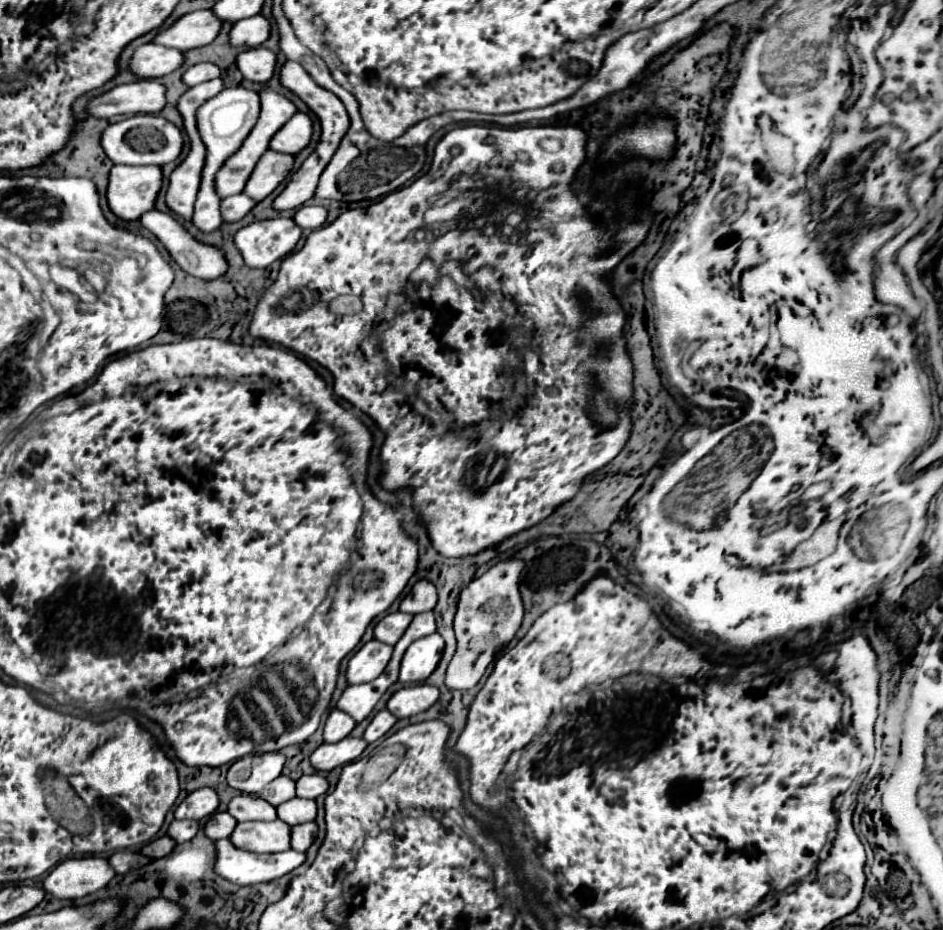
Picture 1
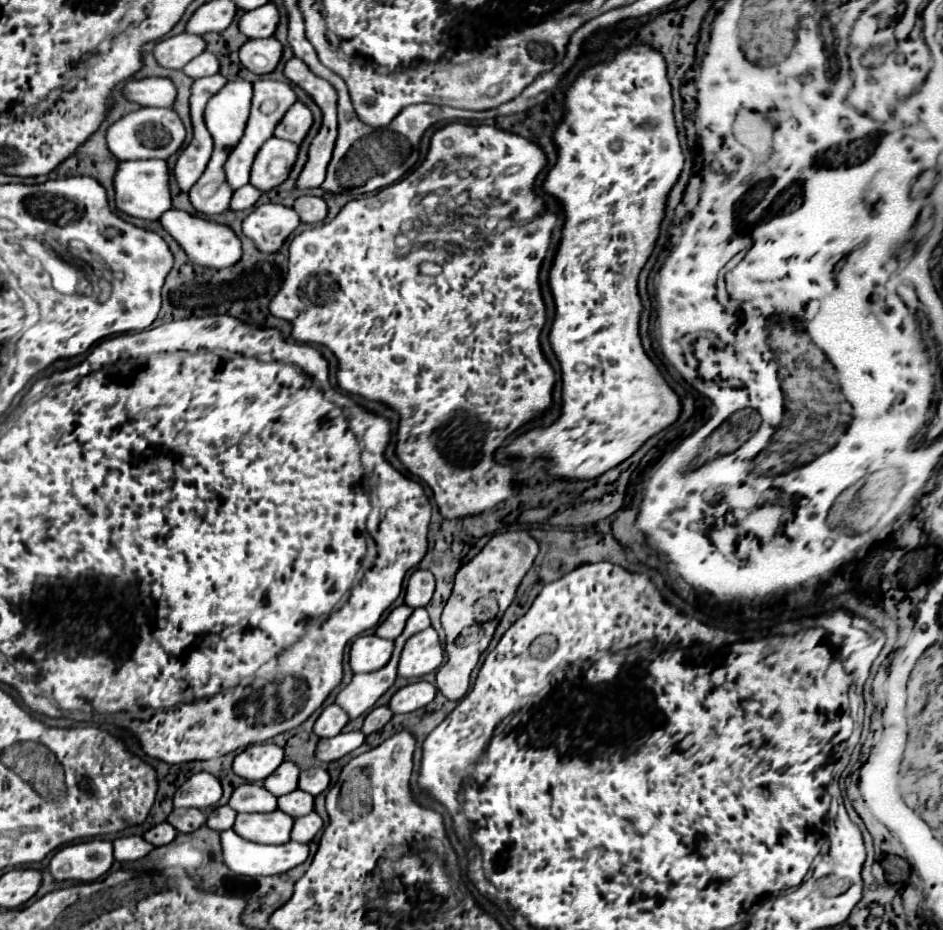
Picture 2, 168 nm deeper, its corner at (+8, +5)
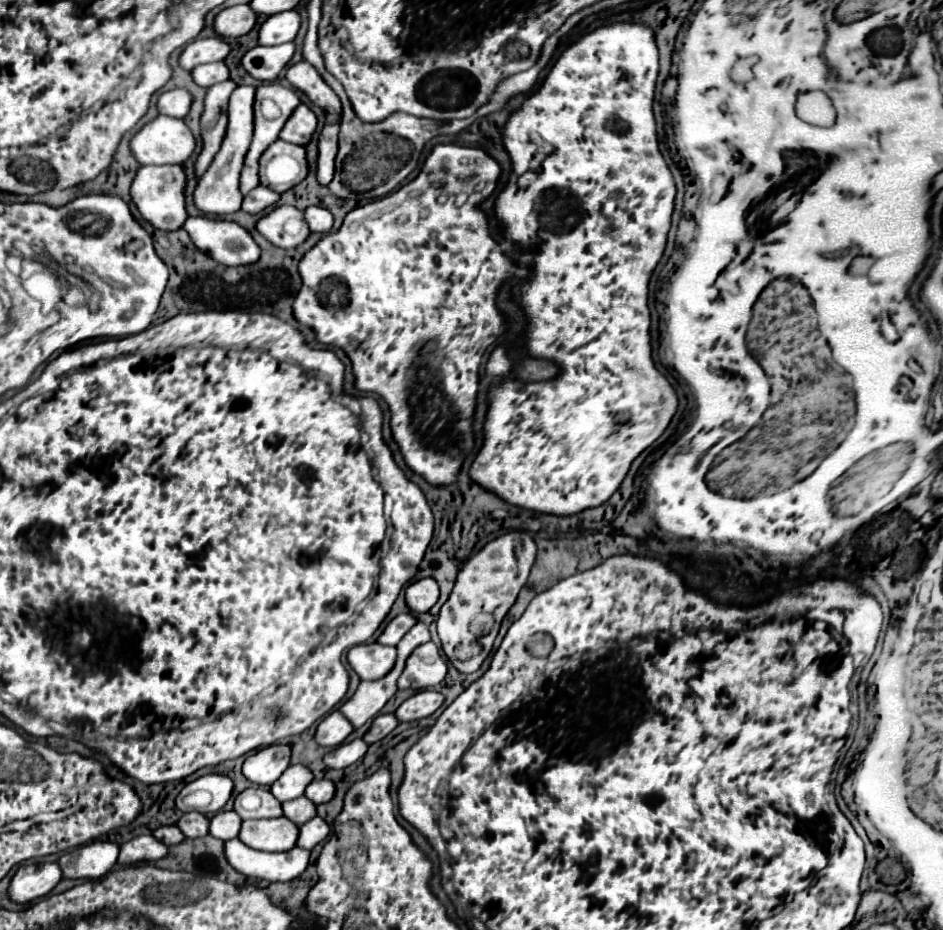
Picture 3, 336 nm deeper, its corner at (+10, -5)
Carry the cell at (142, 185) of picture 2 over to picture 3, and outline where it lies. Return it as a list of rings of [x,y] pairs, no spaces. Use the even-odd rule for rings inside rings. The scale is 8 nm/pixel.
[[[182,164],[172,166],[142,166],[132,184],[132,200],[138,206],[140,214],[158,230],[180,230],[186,222],[186,172]]]

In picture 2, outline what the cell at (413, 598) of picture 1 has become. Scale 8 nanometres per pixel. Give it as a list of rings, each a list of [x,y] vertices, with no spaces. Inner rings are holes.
[[[416,570],[408,580],[404,604],[410,606],[410,608],[426,606],[430,602],[432,594],[434,594],[434,576],[432,576],[432,572],[430,570]]]

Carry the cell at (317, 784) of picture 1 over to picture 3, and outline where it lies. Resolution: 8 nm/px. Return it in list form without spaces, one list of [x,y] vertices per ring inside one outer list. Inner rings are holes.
[[[312,780],[310,786],[306,788],[306,798],[310,798],[314,804],[324,804],[324,802],[330,802],[334,798],[334,792],[336,792],[336,786],[332,780]]]

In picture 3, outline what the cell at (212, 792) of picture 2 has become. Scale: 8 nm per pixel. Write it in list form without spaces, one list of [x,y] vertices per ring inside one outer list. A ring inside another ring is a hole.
[[[206,774],[186,784],[177,796],[175,804],[182,812],[216,814],[230,800],[232,790],[234,782],[226,774]]]

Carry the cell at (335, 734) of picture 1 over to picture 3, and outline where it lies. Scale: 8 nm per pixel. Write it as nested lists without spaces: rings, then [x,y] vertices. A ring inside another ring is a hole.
[[[334,710],[332,714],[328,714],[316,730],[316,742],[320,746],[328,746],[328,748],[336,748],[340,746],[350,734],[352,734],[354,726],[348,722],[346,716],[340,714],[340,710]]]

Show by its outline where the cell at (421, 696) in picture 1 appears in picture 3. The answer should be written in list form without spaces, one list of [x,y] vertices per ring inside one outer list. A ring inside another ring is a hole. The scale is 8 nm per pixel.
[[[420,690],[412,698],[400,704],[396,710],[396,718],[402,720],[422,720],[432,716],[444,702],[444,696],[436,690]]]

